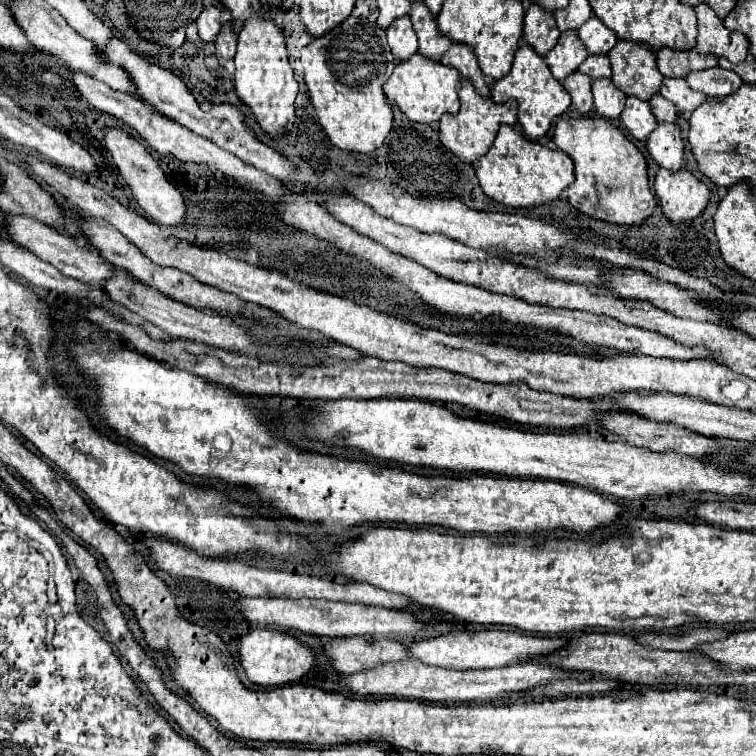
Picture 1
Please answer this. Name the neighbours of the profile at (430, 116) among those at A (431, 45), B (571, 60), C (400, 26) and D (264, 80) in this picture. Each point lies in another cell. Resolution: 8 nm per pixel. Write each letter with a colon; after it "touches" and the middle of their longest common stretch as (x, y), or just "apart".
A: touches (427, 58)
B: apart
C: touches (407, 59)
D: apart

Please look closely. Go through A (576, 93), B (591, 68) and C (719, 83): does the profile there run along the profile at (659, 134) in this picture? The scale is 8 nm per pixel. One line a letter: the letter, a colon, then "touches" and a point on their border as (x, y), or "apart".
A: apart
B: apart
C: apart

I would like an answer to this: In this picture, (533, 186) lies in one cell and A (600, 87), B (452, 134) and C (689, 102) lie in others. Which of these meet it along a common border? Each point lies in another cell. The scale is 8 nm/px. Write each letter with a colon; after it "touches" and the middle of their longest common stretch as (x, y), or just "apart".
A: apart
B: touches (495, 137)
C: apart

